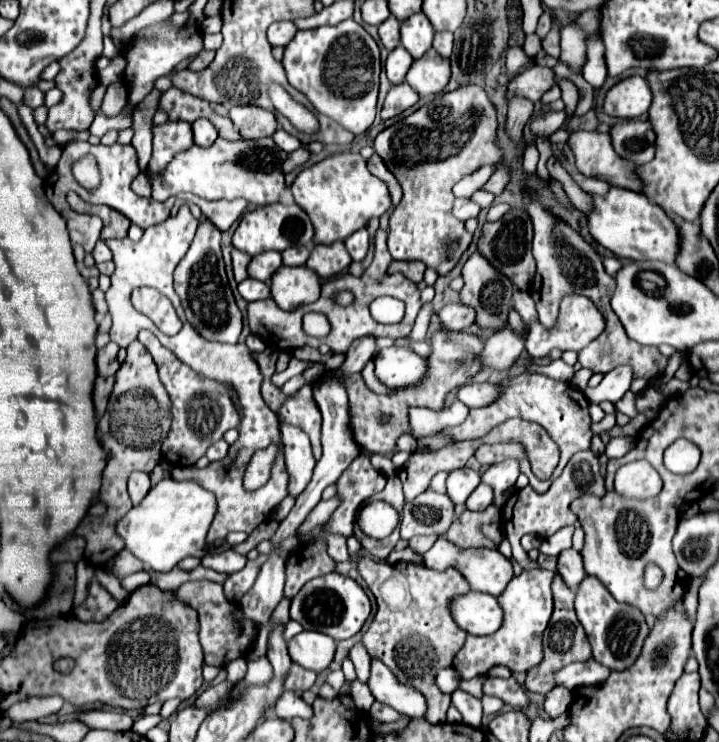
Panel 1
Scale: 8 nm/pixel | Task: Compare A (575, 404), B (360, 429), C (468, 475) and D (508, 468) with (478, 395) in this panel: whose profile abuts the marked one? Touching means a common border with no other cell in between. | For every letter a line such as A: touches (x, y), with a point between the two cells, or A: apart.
A: touches (490, 403)
B: touches (460, 386)
C: apart
D: apart

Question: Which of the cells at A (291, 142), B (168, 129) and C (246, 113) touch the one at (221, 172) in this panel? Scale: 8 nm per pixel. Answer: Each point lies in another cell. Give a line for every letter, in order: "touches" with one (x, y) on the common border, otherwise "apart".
A: touches (278, 145)
B: touches (170, 161)
C: touches (257, 138)

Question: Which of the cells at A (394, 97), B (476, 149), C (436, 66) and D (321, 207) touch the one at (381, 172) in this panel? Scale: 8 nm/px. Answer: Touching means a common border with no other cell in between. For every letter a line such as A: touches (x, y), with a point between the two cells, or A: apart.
A: apart
B: touches (393, 175)
C: apart
D: touches (382, 180)

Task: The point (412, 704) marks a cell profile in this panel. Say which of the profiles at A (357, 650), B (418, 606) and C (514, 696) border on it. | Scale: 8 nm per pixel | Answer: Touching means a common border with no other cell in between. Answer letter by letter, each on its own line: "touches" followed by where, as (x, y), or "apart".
A: touches (369, 669)
B: touches (403, 683)
C: apart

